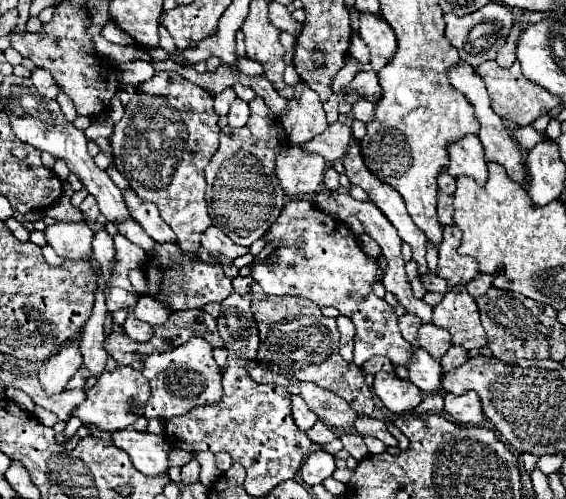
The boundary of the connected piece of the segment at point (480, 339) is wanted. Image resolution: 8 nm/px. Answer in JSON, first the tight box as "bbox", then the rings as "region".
{"bbox":[432,286,486,350],"region":[[[454,286],[444,294],[442,302],[434,306],[432,322],[448,330],[452,334],[452,344],[456,346],[466,350],[486,346],[486,334],[480,324],[478,306],[464,286]]]}

